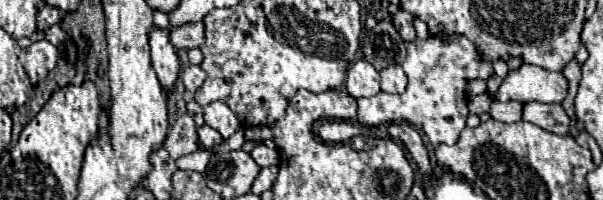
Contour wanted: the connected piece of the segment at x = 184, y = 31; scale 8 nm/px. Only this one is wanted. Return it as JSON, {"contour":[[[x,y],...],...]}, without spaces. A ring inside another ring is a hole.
{"contour":[[[199,21],[199,23],[185,23],[179,27],[171,27],[169,39],[175,49],[201,47],[205,41],[205,25],[203,25],[203,21]]]}

